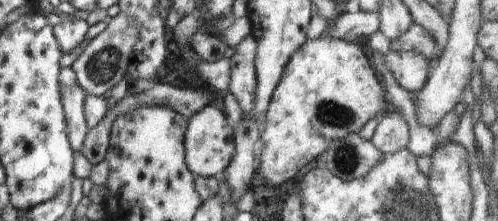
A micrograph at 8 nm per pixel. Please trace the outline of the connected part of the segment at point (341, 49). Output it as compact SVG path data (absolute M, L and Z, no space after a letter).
M319 36L316 40L307 39L304 44L301 44L301 46L295 50L295 53L291 58L289 58L289 62L287 62L287 65L283 70L281 81L277 84L275 92L273 92L267 114L265 114L265 116L267 116L267 122L262 134L260 135L260 144L263 144L263 148L261 154L261 166L259 166L257 172L261 173L261 176L263 176L263 180L265 180L265 184L267 184L267 186L277 188L277 186L282 186L285 182L289 182L291 178L295 178L295 176L304 168L307 168L312 163L315 163L318 158L322 157L333 142L342 140L347 136L347 134L351 134L351 132L359 133L361 128L363 128L369 120L376 117L379 118L379 112L383 112L383 109L386 108L388 96L387 93L383 91L383 87L381 88L379 81L377 81L377 73L373 71L374 69L371 68L369 60L363 53L363 50L361 50L361 48L356 44L348 43L346 40L342 40L341 38L333 38L333 36Z

